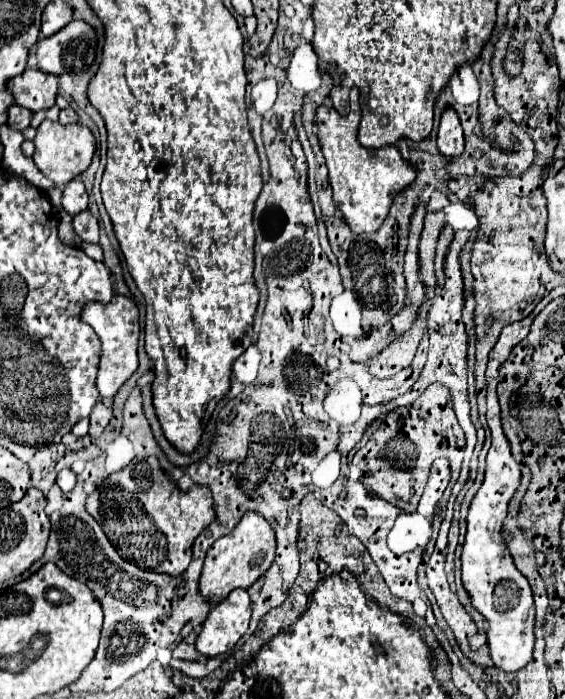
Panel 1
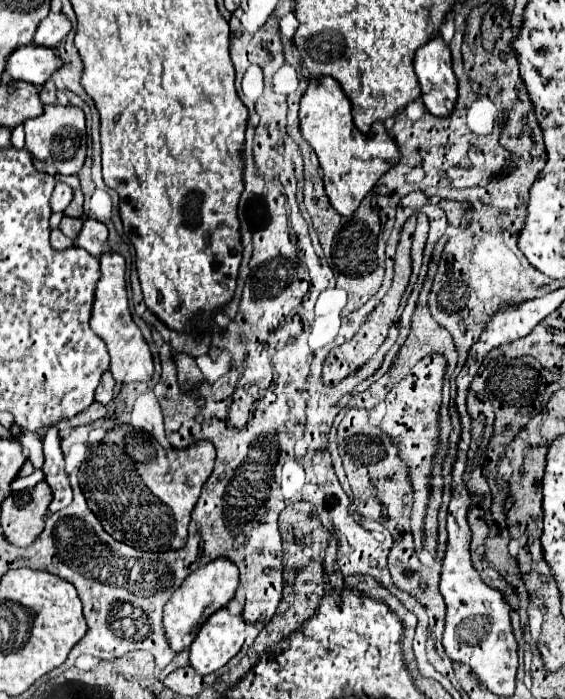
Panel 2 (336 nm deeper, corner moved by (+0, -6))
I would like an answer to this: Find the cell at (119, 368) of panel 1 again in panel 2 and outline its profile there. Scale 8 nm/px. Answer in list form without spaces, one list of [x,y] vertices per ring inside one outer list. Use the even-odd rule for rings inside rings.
[[[113,250],[103,252],[99,258],[101,278],[95,288],[95,304],[91,312],[91,328],[97,336],[101,336],[111,354],[111,374],[117,382],[129,384],[139,380],[151,380],[153,376],[153,356],[149,344],[145,342],[139,326],[133,322],[129,312],[127,284],[125,284],[125,258]]]

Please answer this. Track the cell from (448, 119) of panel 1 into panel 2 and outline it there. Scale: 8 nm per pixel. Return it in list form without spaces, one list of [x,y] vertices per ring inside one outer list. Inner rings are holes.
[[[441,34],[417,50],[415,74],[427,110],[435,116],[447,118],[457,102],[457,80],[451,70],[451,50]]]

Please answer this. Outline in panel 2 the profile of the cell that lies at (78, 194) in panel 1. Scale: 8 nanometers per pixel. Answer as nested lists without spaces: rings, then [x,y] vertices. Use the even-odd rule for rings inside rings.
[[[57,182],[55,190],[51,194],[51,212],[63,212],[69,206],[71,198],[73,198],[71,186],[65,182]]]

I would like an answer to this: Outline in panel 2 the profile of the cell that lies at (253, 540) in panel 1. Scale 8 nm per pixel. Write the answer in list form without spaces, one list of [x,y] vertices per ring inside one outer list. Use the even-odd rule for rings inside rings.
[[[217,558],[209,566],[203,566],[193,574],[189,574],[163,608],[163,630],[165,630],[169,648],[173,652],[183,652],[185,648],[189,648],[189,644],[193,642],[195,634],[205,624],[205,620],[213,612],[229,604],[237,586],[239,586],[239,570],[227,558]]]

